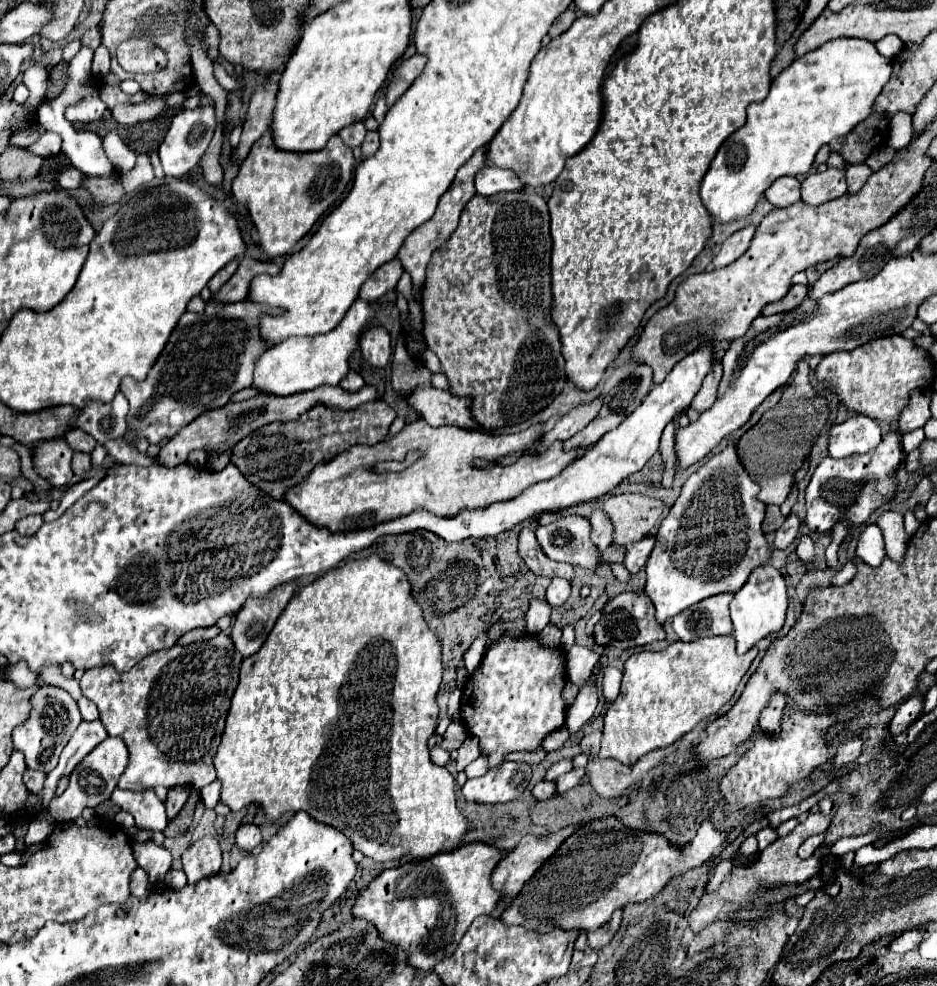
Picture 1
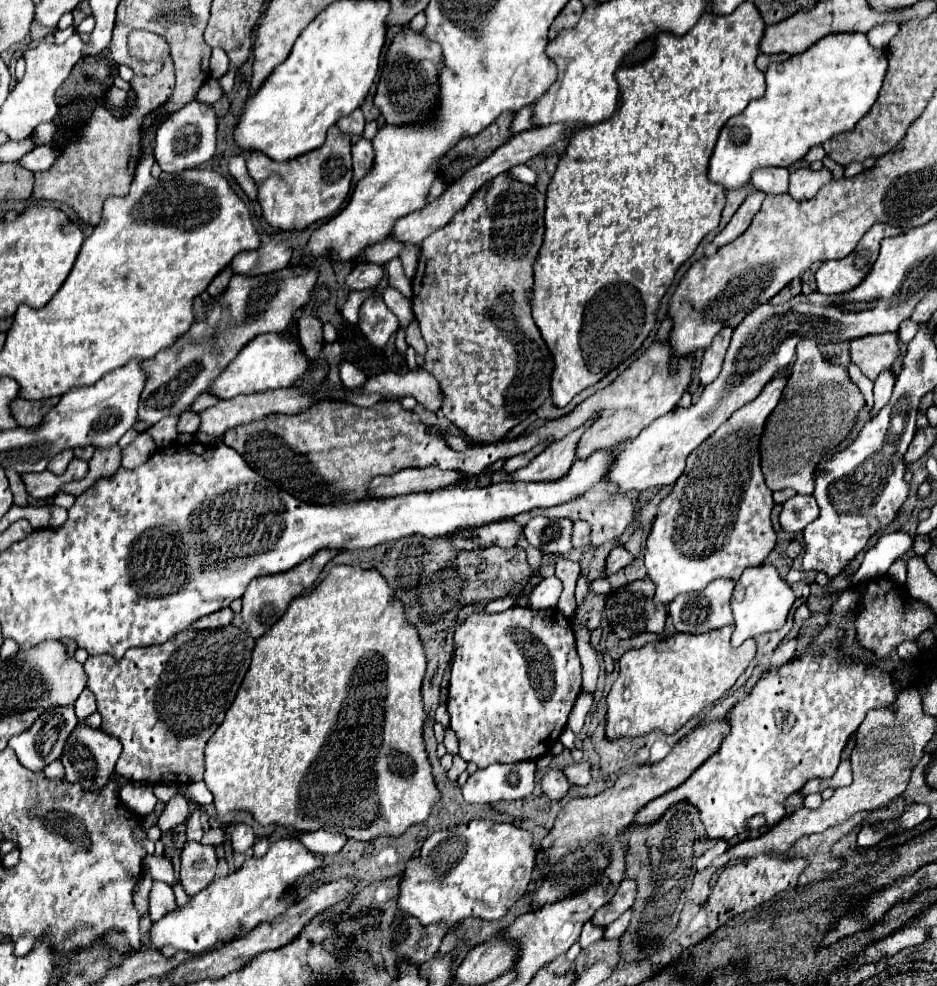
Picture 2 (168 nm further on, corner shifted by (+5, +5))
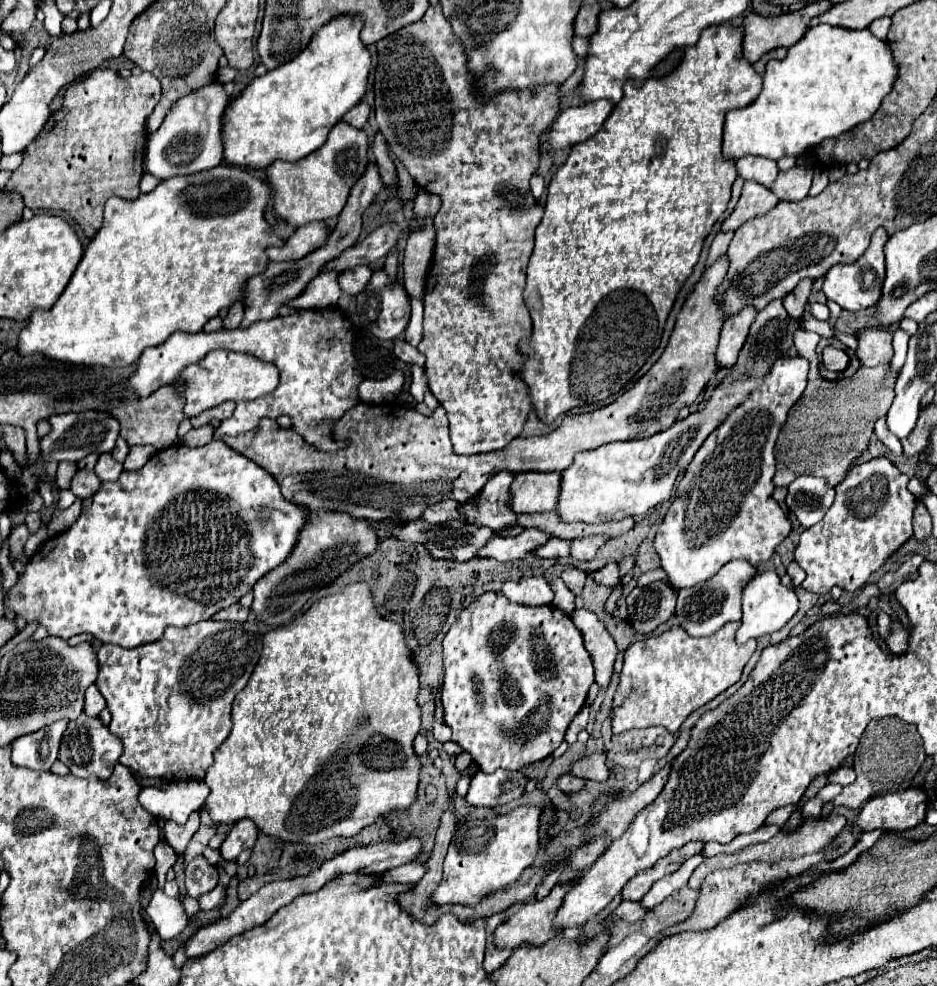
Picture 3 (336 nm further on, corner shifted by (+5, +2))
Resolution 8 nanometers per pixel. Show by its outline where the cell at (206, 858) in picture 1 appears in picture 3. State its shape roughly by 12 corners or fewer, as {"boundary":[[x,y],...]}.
{"boundary":[[194,857],[186,865],[186,891],[190,897],[212,891],[218,871]]}

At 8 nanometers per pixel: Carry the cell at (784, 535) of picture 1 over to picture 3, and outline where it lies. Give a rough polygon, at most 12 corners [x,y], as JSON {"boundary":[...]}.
{"boundary":[[794,479],[786,495],[804,529],[826,515],[834,489],[824,479]]}

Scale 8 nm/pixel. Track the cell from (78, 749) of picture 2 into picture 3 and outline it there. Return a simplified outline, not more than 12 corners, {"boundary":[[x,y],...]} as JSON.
{"boundary":[[98,717],[68,723],[58,759],[76,777],[108,779],[122,741]]}

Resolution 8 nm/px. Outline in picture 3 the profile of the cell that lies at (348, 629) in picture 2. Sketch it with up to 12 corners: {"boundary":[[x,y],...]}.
{"boundary":[[364,581],[262,637],[212,821],[314,845],[418,797],[420,669]]}

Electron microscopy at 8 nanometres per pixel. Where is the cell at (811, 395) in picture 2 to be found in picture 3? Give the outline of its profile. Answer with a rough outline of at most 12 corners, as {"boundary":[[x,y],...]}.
{"boundary":[[798,329],[808,385],[788,411],[774,485],[836,487],[894,399],[886,367],[824,379]]}

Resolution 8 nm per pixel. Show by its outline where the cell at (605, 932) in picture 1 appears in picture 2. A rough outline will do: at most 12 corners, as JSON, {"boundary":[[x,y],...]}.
{"boundary":[[624,878],[612,900],[594,914],[608,926],[634,904],[636,880]]}

